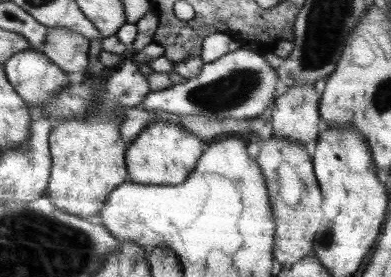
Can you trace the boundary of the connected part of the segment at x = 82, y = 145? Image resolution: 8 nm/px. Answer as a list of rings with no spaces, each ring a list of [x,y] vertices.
[[[131,58],[125,59],[120,68],[108,76],[103,85],[103,92],[98,93],[98,101],[90,107],[90,113],[85,119],[65,119],[55,121],[51,133],[52,171],[45,194],[52,198],[57,206],[67,213],[81,218],[97,220],[98,213],[105,203],[106,197],[118,185],[128,179],[128,171],[124,158],[128,149],[121,140],[120,125],[124,120],[124,109],[135,108],[149,95],[150,87],[145,77],[144,68],[140,68]]]

